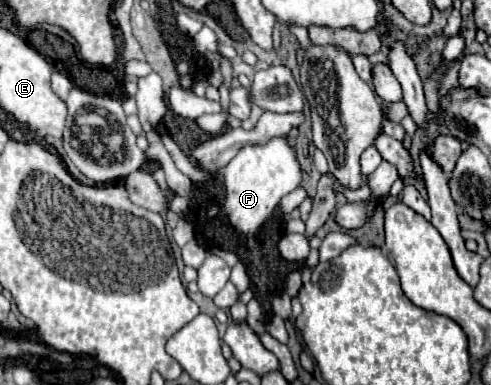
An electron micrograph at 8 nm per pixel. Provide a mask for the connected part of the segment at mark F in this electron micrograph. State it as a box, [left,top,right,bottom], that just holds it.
[223,138,301,236]

